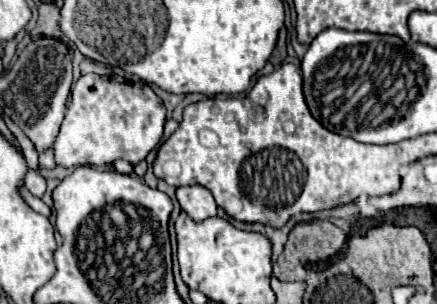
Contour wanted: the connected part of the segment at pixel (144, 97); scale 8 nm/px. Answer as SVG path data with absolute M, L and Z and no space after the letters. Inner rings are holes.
M86 74L72 86L68 112L60 126L60 134L54 142L56 164L62 168L74 168L84 164L112 166L116 160L126 160L136 166L142 160L146 160L146 156L160 144L160 138L164 134L164 122L166 122L166 108L162 100L156 96L156 92L150 88L150 84L132 82L116 74L112 76Z

